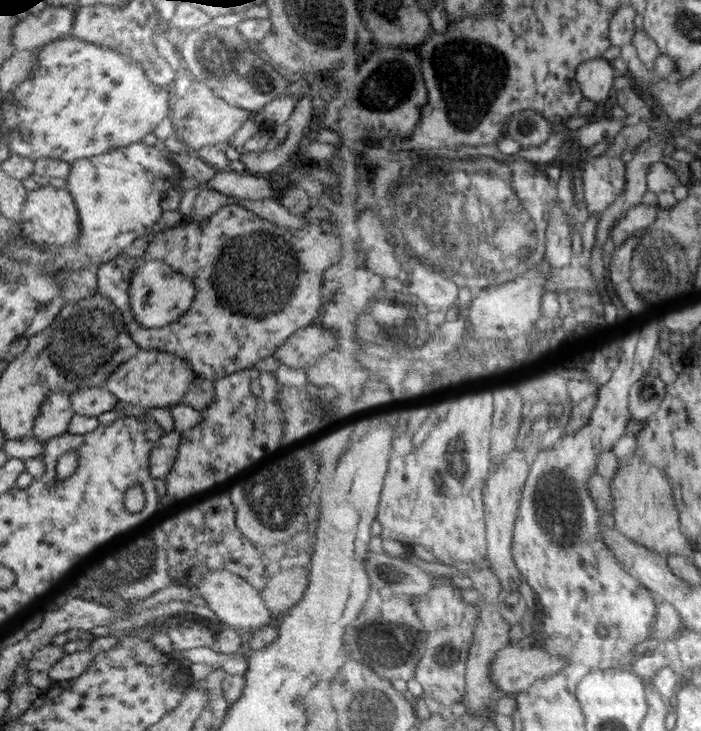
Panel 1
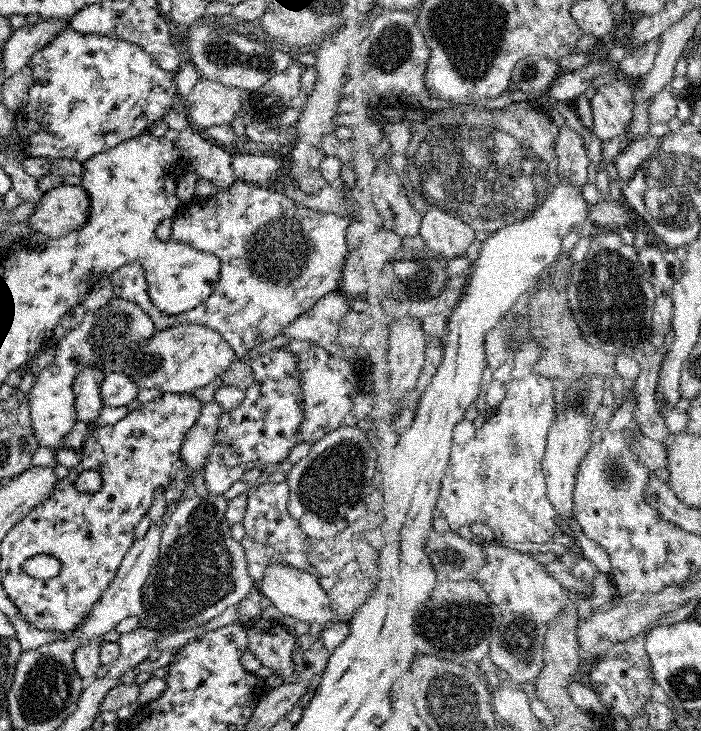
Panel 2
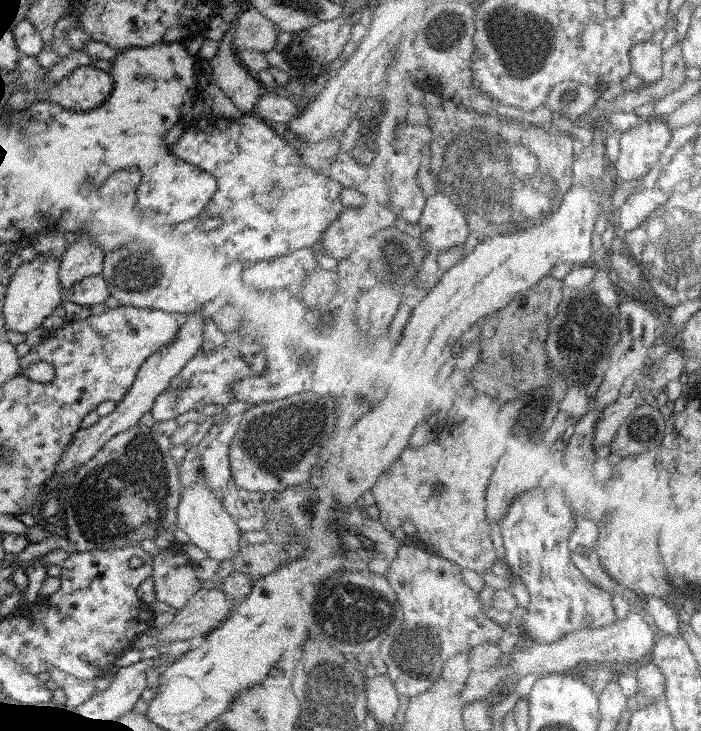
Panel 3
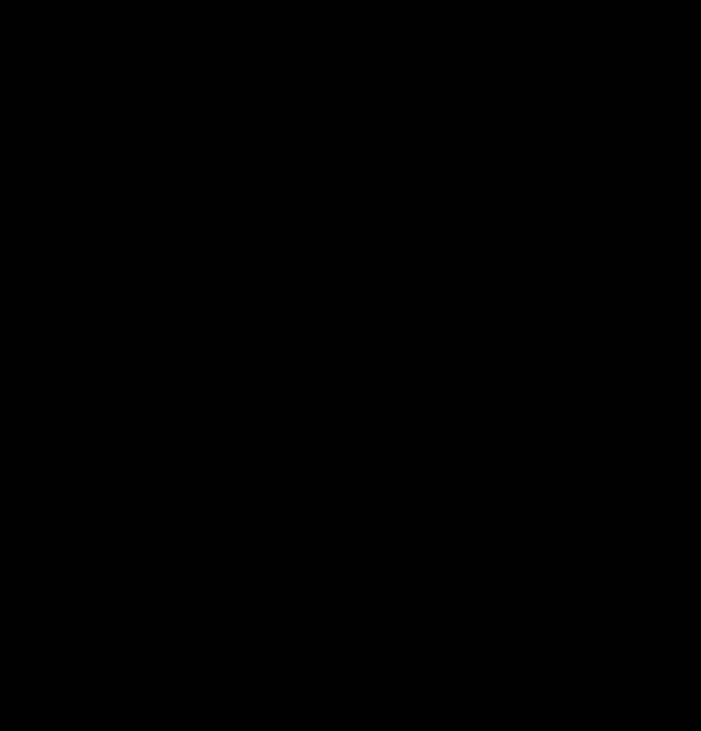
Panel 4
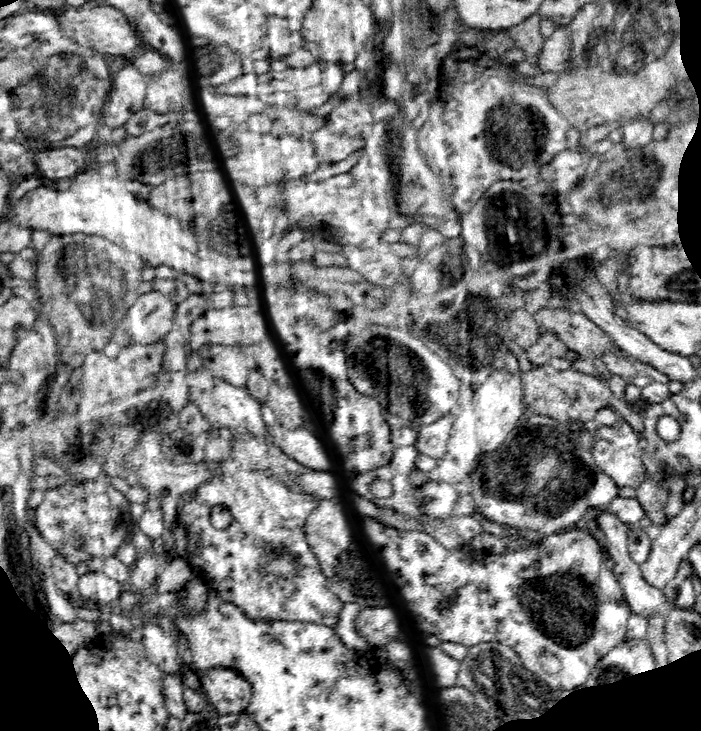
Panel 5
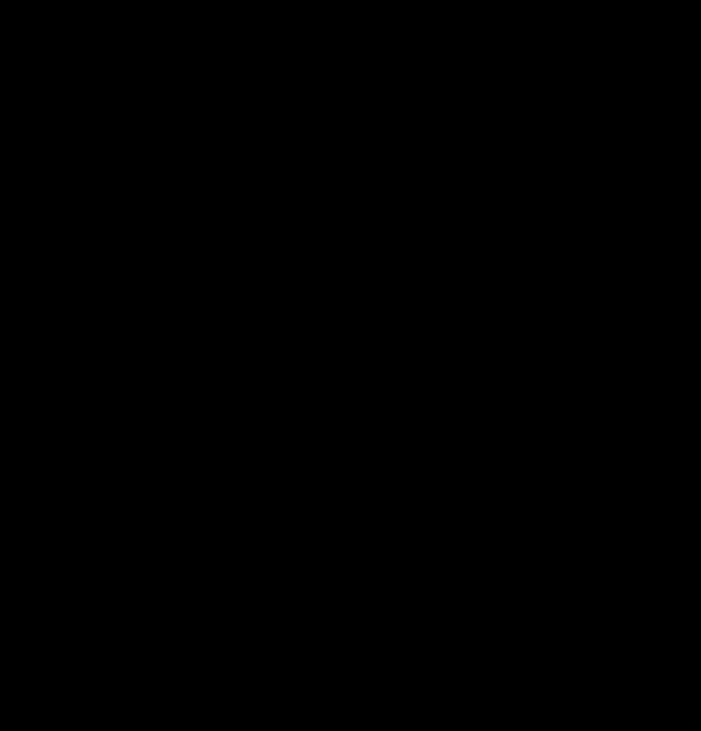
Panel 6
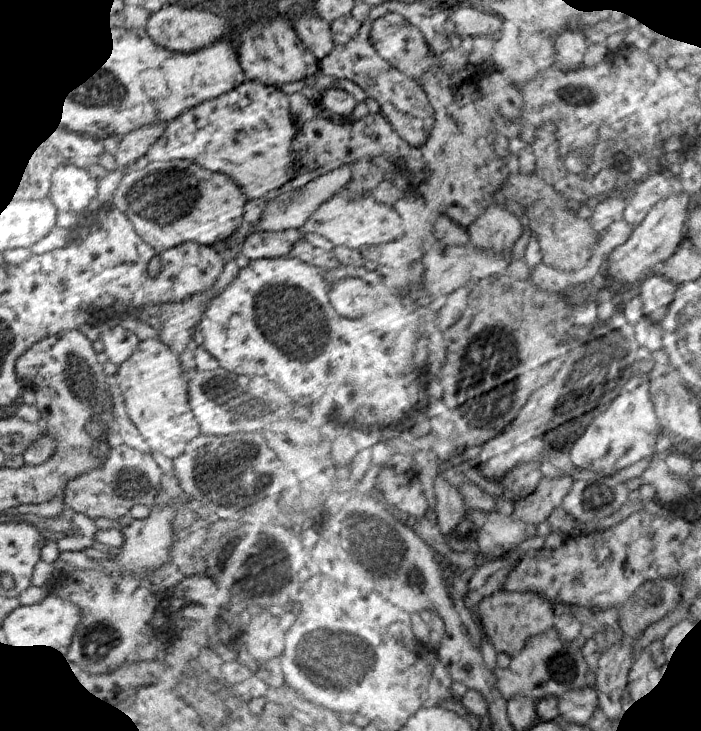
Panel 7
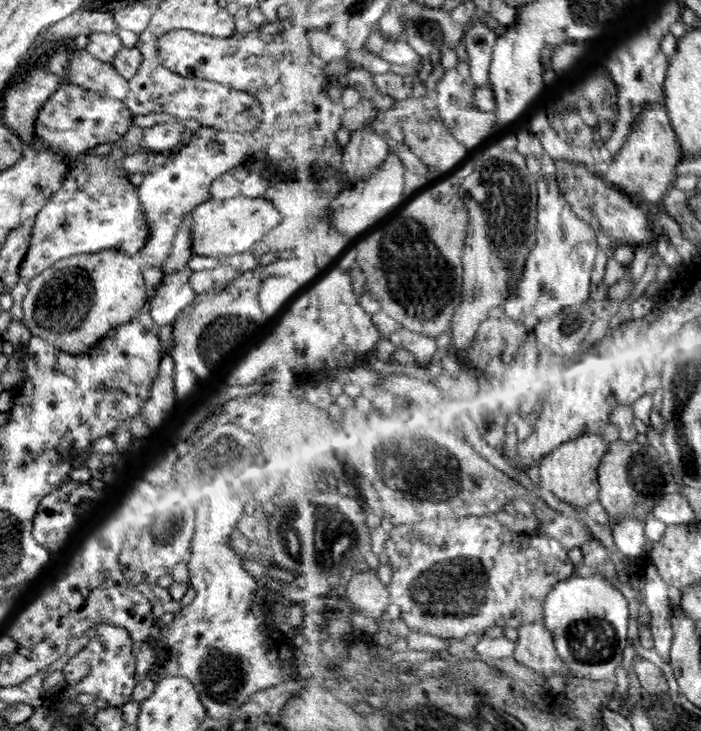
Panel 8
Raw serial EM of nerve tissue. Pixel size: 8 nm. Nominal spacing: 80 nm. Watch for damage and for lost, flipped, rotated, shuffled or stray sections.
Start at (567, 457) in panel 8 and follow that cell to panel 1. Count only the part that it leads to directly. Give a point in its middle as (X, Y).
(644, 508)

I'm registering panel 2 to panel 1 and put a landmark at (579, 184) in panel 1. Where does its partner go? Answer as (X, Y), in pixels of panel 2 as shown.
(589, 123)

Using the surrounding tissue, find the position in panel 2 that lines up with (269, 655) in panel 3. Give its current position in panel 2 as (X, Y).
(382, 688)

